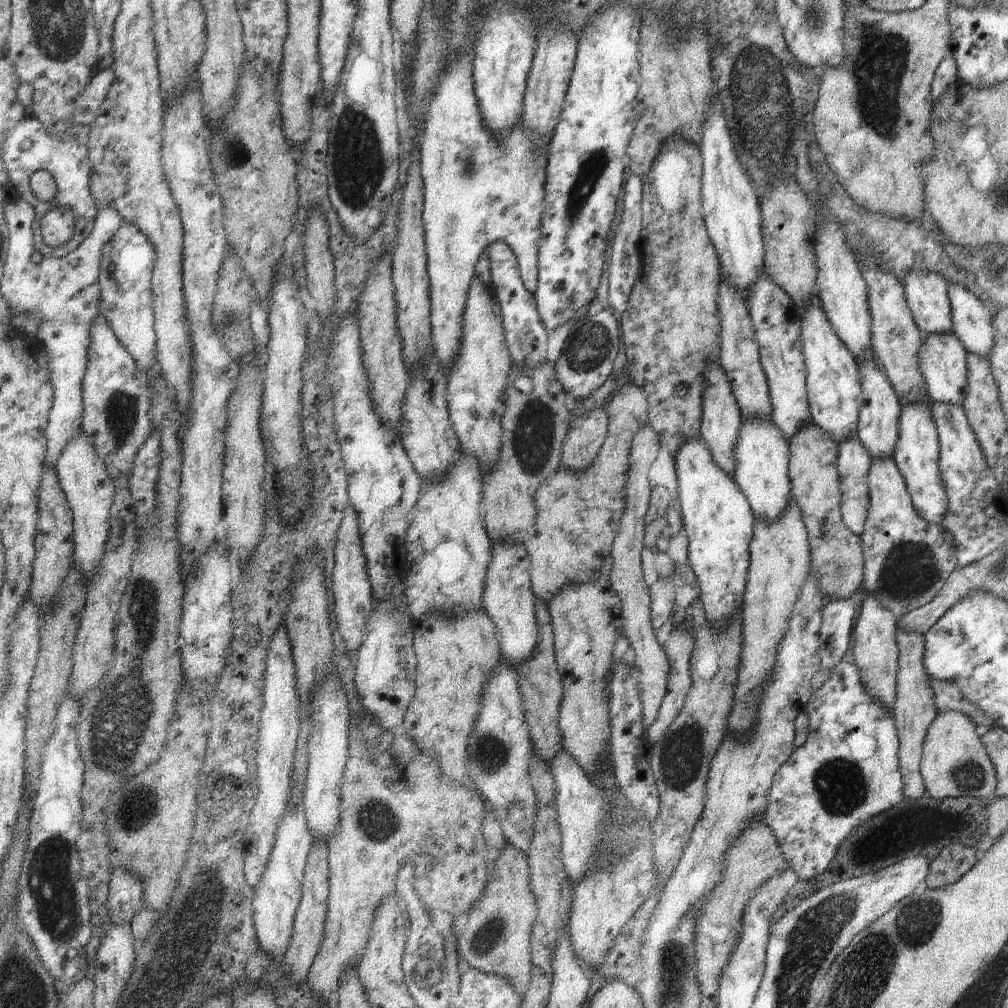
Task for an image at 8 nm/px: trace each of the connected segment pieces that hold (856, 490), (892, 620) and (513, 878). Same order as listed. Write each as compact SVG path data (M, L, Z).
M849 436L845 440L841 440L836 445L837 457L835 460L835 470L837 470L837 480L839 482L839 511L843 523L853 534L859 537L863 532L863 522L867 516L867 508L869 508L869 498L867 496L867 470L869 470L870 457L867 450L863 448L863 444L857 440L856 436Z
M864 590L859 610L859 616L853 626L853 663L859 668L859 678L865 686L865 692L891 710L895 700L897 670L897 648L894 640L897 618L887 608L883 608L867 590Z
M508 840L508 845L496 862L493 872L494 874L484 890L483 895L485 898L481 900L479 908L473 910L473 914L469 916L469 930L463 936L463 944L459 946L459 950L461 950L462 957L471 968L484 973L496 974L501 978L507 979L524 1000L532 981L532 970L534 969L532 961L532 930L539 914L536 895L532 891L532 872L528 863L528 855L521 849L511 845Z

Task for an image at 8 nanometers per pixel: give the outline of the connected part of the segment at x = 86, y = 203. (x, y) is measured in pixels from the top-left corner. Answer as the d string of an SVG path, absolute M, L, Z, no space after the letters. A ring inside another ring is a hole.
M25 116L24 120L15 129L8 132L2 145L1 157L6 162L11 182L16 186L20 198L25 199L35 207L36 221L33 225L34 247L43 258L62 259L69 256L89 238L91 231L94 229L100 208L91 187L93 185L93 167L90 152L88 151L91 131L92 128L89 124L77 125L65 135L52 137L36 116ZM40 170L50 172L57 185L56 199L51 199L49 202L41 200L31 188L31 177ZM56 205L71 207L78 218L74 237L64 247L59 247L58 249L45 244L41 228L43 215L47 214Z

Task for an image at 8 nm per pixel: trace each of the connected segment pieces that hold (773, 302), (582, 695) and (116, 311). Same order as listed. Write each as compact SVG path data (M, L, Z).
M762 270L762 275L752 286L752 294L746 302L752 321L758 357L766 376L770 418L788 440L797 432L797 428L810 422L805 394L806 368L801 352L800 324L791 299Z
M605 558L601 573L591 582L565 585L548 603L552 616L555 635L556 659L564 682L564 698L560 712L560 729L564 734L566 750L577 760L577 764L585 770L589 780L599 785L607 778L616 778L612 753L612 721L610 718L610 687L607 678L613 672L613 650L615 642L624 634L621 598L615 593L610 582L613 571L613 558Z
M123 222L123 226L104 246L101 261L100 287L102 297L100 310L112 326L121 344L137 360L141 370L149 371L156 358L156 314L153 292L153 275L158 256L156 247L135 224Z

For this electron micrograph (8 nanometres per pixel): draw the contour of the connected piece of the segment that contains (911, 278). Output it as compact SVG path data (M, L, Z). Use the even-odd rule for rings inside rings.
M909 271L901 283L921 338L928 334L952 334L946 280L931 271Z

